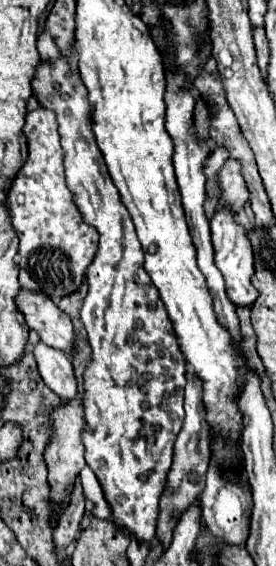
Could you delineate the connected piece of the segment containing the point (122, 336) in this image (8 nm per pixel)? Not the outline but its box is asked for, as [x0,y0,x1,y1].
[32,54,186,542]

